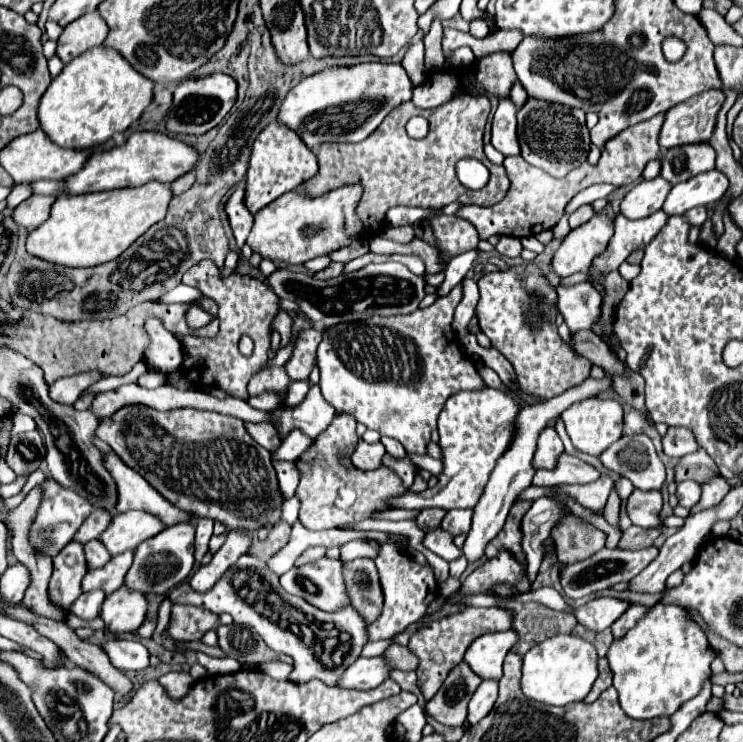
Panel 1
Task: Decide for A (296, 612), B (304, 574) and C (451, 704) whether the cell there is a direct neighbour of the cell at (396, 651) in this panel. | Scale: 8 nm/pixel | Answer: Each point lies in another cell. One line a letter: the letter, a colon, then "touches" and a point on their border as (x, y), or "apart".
A: apart
B: apart
C: apart

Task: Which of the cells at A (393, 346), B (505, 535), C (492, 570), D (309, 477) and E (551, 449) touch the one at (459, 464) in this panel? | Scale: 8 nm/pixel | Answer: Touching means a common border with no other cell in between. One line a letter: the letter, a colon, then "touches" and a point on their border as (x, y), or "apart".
A: touches (453, 395)
B: apart
C: apart
D: touches (397, 497)
E: apart

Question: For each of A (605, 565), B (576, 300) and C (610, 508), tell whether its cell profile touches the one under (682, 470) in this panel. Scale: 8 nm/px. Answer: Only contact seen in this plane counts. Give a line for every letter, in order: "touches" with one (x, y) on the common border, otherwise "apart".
A: apart
B: apart
C: apart

